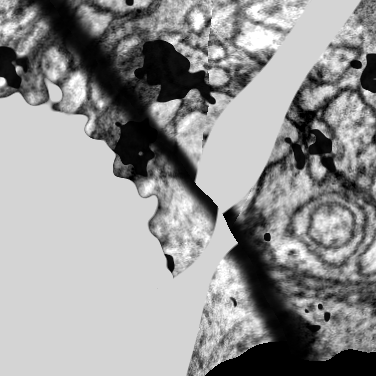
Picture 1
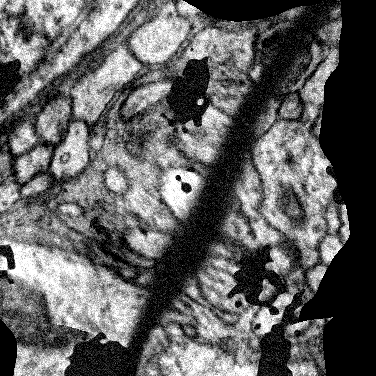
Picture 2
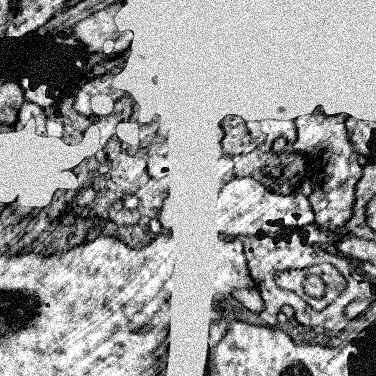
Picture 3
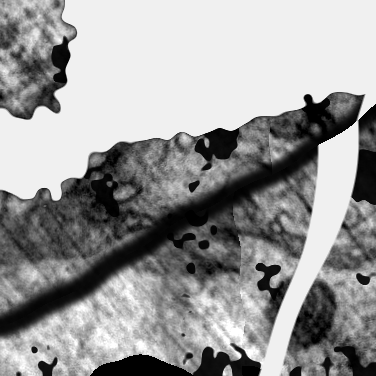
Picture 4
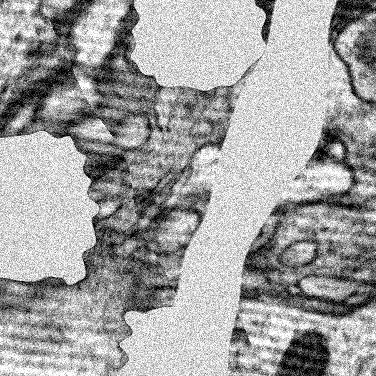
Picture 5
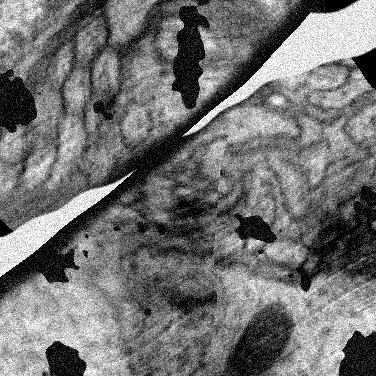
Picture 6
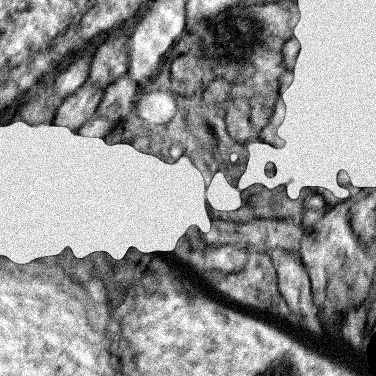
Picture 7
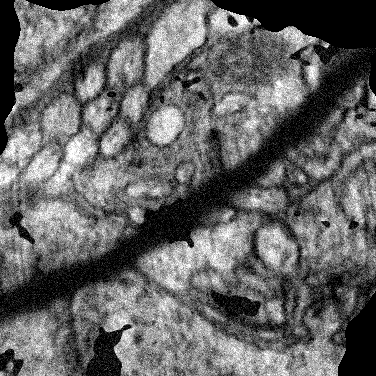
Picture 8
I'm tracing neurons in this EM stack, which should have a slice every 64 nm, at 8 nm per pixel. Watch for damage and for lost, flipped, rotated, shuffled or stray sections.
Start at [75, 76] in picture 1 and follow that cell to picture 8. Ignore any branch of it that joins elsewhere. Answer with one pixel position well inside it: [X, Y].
[98, 115]

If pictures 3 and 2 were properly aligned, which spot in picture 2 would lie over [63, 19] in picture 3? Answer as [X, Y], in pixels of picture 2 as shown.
[126, 27]

